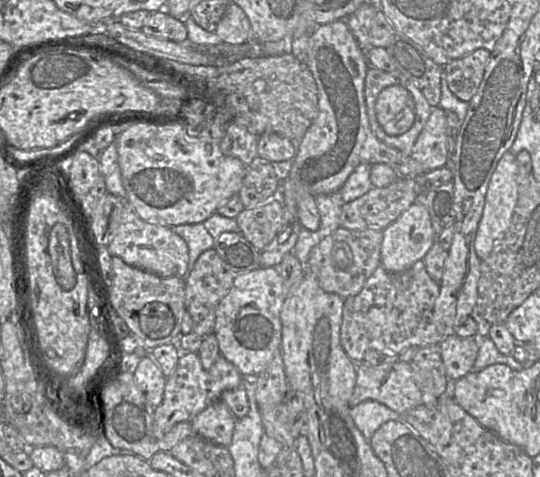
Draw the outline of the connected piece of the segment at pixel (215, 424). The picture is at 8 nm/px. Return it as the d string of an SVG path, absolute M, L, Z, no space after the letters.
M218 400L196 415L190 423L200 436L226 447L231 442L236 420L227 405Z

